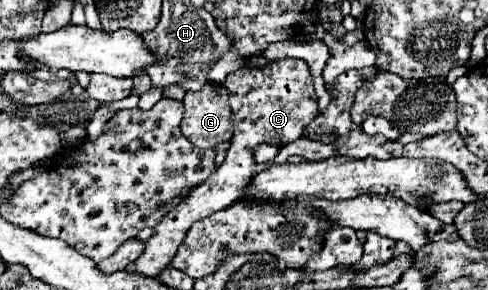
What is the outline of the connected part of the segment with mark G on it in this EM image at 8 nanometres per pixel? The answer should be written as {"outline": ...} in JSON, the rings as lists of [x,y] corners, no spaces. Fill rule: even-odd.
{"outline":[[[207,83],[201,91],[187,91],[185,95],[185,115],[181,121],[181,131],[187,139],[199,149],[213,149],[217,143],[229,141],[233,137],[233,123],[231,123],[231,107],[229,95],[223,85]]]}

